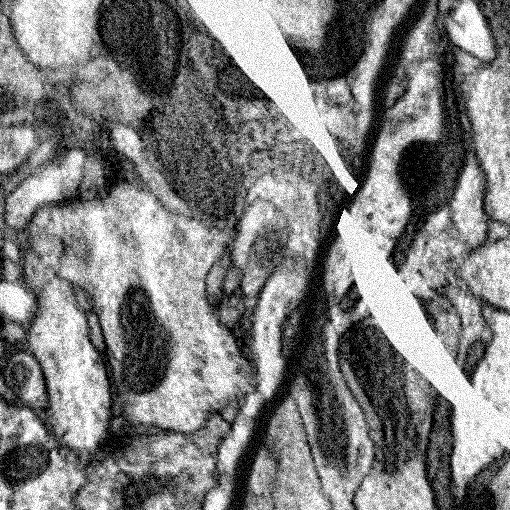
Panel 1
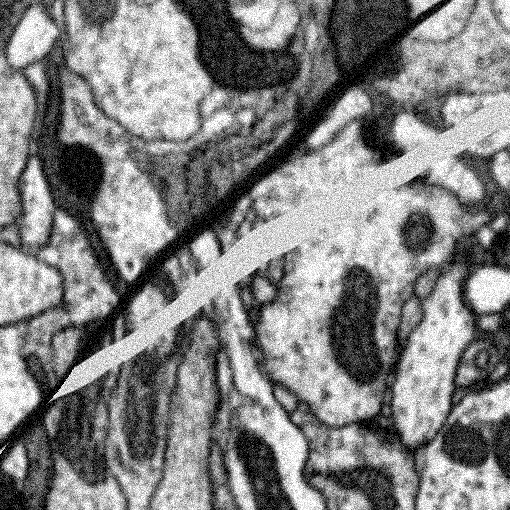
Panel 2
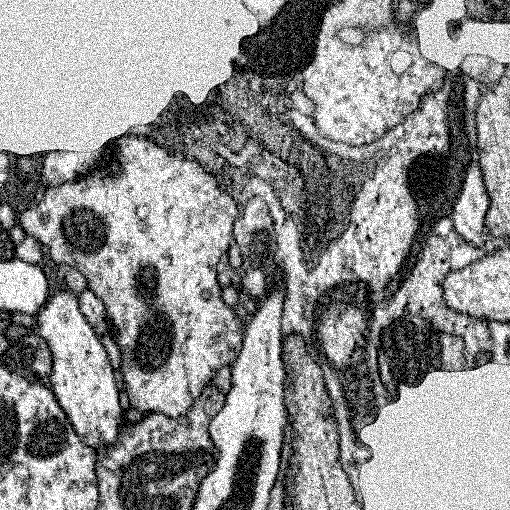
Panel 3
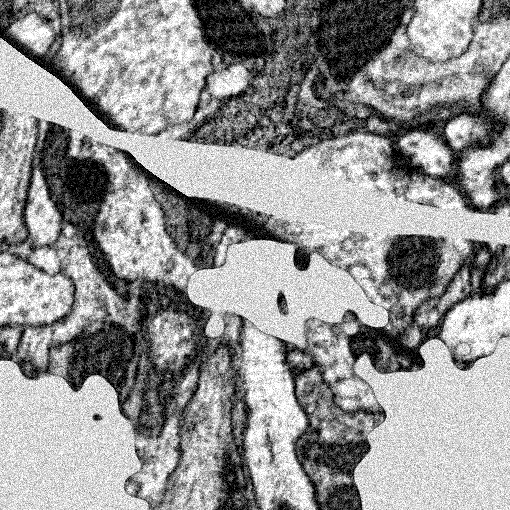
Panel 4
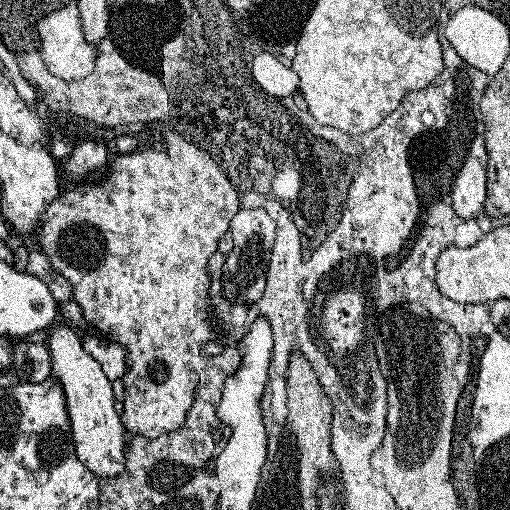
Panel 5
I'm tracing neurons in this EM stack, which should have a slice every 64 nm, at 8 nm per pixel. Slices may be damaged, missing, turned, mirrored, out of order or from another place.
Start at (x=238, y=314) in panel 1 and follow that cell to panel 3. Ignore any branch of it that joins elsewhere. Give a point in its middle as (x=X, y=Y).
(x=231, y=294)

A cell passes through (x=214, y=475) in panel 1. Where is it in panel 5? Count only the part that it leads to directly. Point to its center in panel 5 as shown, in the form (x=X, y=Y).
(x=170, y=488)

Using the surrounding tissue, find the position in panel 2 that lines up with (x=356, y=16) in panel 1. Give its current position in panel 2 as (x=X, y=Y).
(x=204, y=25)

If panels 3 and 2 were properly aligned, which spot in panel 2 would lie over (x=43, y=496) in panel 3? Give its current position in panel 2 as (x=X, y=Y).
(x=467, y=502)

